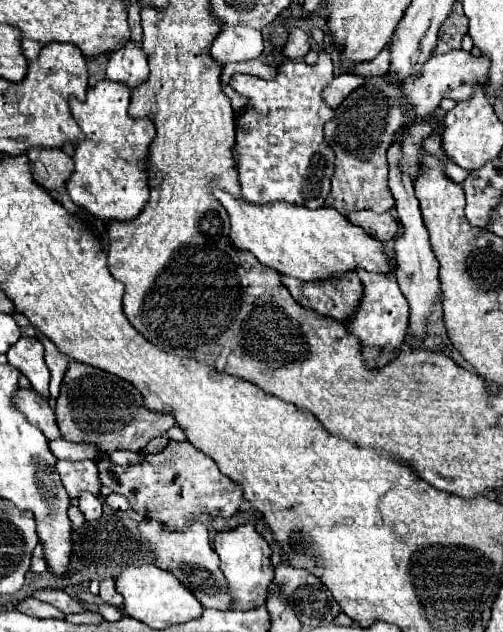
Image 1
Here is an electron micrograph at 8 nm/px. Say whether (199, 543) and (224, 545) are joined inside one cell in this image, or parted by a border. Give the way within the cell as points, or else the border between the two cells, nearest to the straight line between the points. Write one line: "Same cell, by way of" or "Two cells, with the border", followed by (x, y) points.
Two cells, with the border (213, 547), (220, 558), (220, 569), (223, 571), (227, 583), (227, 592), (229, 593), (229, 596), (233, 599), (232, 609)

